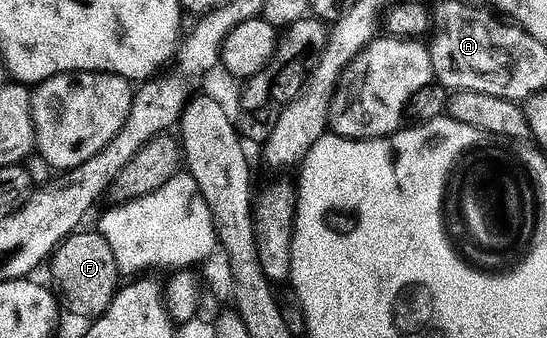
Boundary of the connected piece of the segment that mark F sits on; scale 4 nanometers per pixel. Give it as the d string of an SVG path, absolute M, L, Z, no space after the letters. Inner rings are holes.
M99 231L76 232L70 235L55 251L51 259L51 279L57 283L55 291L62 304L68 309L98 309L104 311L117 294L121 274L111 245Z

